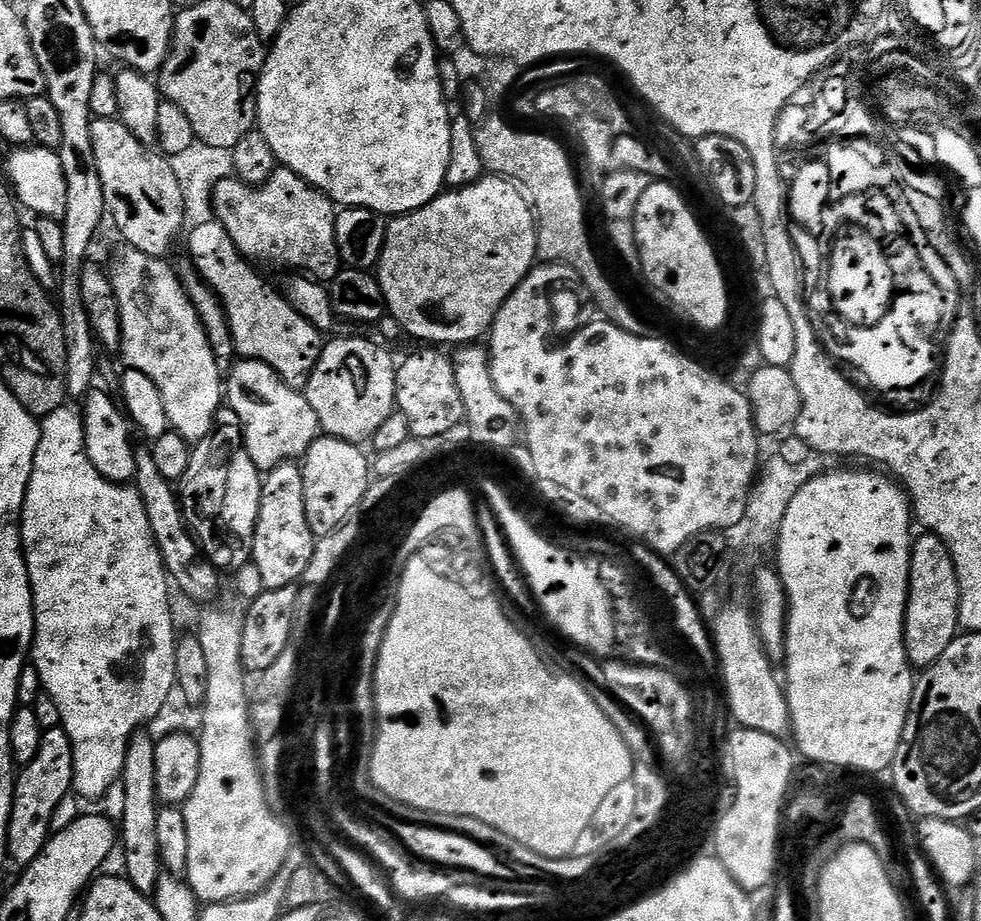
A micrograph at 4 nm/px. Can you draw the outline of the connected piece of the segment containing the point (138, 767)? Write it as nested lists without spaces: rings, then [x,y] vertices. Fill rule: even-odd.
[[[141,730],[132,737],[126,750],[126,766],[122,783],[126,792],[126,810],[118,824],[118,844],[126,854],[126,877],[134,889],[152,894],[158,886],[162,865],[157,841],[157,821],[160,808],[156,795],[156,780],[159,778],[156,761],[156,740]]]

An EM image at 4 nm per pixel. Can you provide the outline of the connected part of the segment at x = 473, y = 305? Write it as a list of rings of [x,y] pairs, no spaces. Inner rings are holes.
[[[486,174],[478,182],[474,182],[470,186],[465,188],[453,188],[451,190],[441,191],[440,195],[434,197],[426,206],[422,206],[418,210],[413,212],[405,212],[403,216],[397,216],[395,218],[388,220],[388,229],[386,230],[386,242],[384,243],[384,249],[382,250],[382,258],[378,265],[378,279],[380,285],[382,286],[382,294],[386,294],[386,302],[388,303],[388,315],[398,318],[398,322],[402,322],[405,333],[409,337],[413,336],[414,339],[420,340],[416,342],[423,342],[428,346],[448,346],[444,344],[452,344],[451,346],[468,346],[481,336],[481,338],[487,337],[489,335],[492,323],[496,321],[496,315],[498,310],[508,301],[510,294],[517,288],[522,281],[528,276],[529,272],[532,271],[534,265],[537,263],[538,253],[536,251],[536,217],[534,215],[534,209],[525,193],[521,191],[519,187],[513,181],[506,180],[502,176],[493,176],[491,174]]]

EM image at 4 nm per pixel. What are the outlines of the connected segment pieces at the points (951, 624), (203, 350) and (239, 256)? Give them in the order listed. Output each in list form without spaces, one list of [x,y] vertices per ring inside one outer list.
[[[925,531],[915,537],[908,571],[908,605],[904,615],[904,645],[908,661],[913,669],[929,668],[938,658],[942,658],[946,646],[954,642],[961,631],[960,626],[960,587],[958,570],[946,542],[933,532]]]
[[[124,250],[124,253],[121,254],[120,261],[116,264],[116,272],[114,268],[114,271],[111,273],[114,294],[118,298],[118,310],[122,314],[122,342],[120,343],[119,355],[121,357],[124,356],[125,361],[123,363],[127,367],[134,370],[142,370],[142,374],[146,374],[146,378],[150,378],[150,382],[154,382],[154,386],[158,386],[158,390],[162,394],[162,403],[166,405],[166,418],[168,419],[169,429],[177,432],[182,438],[186,438],[189,444],[195,446],[210,434],[215,414],[222,407],[222,374],[214,362],[214,354],[210,350],[210,342],[206,342],[204,327],[194,310],[194,306],[190,302],[190,298],[186,294],[186,290],[182,286],[177,269],[173,265],[171,268],[167,264],[168,262],[167,259],[159,256],[142,254],[135,250]]]
[[[214,219],[189,231],[188,252],[201,278],[216,291],[220,305],[226,310],[230,334],[234,334],[237,357],[266,362],[287,384],[297,390],[308,387],[308,379],[320,357],[322,333],[306,322],[294,306],[290,306],[255,272],[246,257],[234,246],[234,238],[226,234],[226,226]]]

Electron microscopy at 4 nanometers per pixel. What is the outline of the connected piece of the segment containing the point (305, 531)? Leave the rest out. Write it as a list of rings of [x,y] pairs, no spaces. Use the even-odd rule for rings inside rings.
[[[289,462],[278,465],[263,477],[262,506],[258,510],[258,526],[254,530],[251,563],[256,564],[265,588],[270,590],[296,584],[303,577],[306,566],[310,566],[310,558],[316,549],[317,537],[312,535],[306,522],[306,498],[302,494],[303,473],[304,469],[299,463]]]

